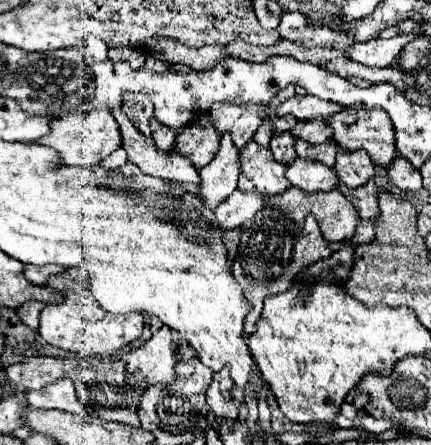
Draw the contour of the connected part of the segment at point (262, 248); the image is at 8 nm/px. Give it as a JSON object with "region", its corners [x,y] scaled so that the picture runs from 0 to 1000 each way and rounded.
{"region":[[[610,465],[610,474],[592,483],[587,501],[564,519],[550,573],[536,596],[536,613],[564,649],[564,667],[582,681],[582,699],[568,712],[564,762],[573,762],[582,744],[592,744],[592,721],[606,712],[615,667],[666,654],[675,645],[675,631],[703,600],[740,582],[759,582],[763,573],[763,546],[740,524],[740,506],[722,483],[708,492],[708,506],[694,510],[657,474]]]}

